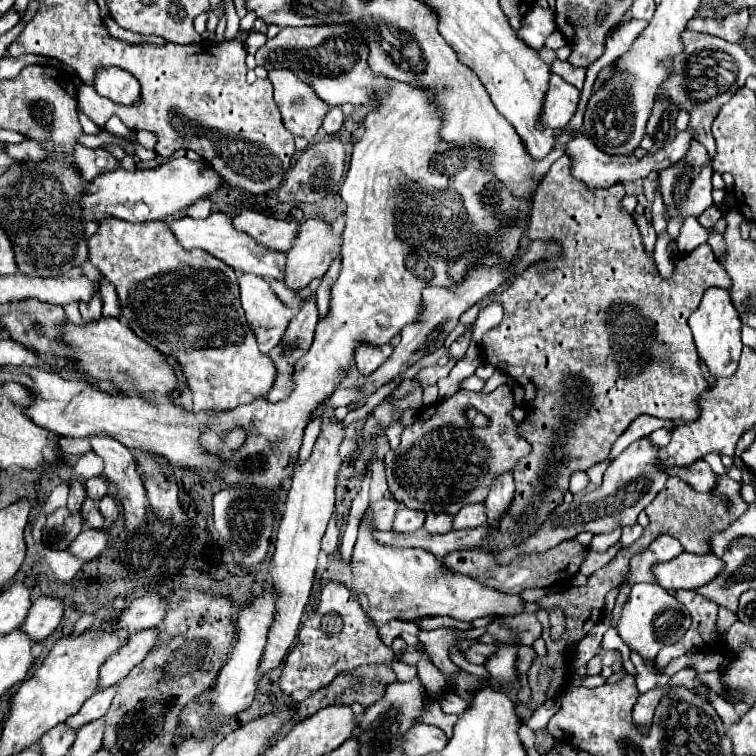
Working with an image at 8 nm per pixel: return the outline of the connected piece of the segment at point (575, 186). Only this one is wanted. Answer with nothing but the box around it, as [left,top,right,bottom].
[483,157,729,547]

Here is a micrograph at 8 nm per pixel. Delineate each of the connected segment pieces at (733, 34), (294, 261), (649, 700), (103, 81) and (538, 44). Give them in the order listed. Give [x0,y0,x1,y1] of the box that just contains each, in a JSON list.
[[687,9,749,43],[285,219,341,289],[633,687,669,731],[93,65,139,105],[517,5,555,49]]

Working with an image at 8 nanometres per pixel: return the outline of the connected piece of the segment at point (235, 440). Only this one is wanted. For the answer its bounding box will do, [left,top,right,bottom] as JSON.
[201,427,245,453]

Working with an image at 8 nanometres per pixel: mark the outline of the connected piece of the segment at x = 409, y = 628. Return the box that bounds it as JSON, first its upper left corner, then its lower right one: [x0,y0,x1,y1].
[379,619,419,646]

